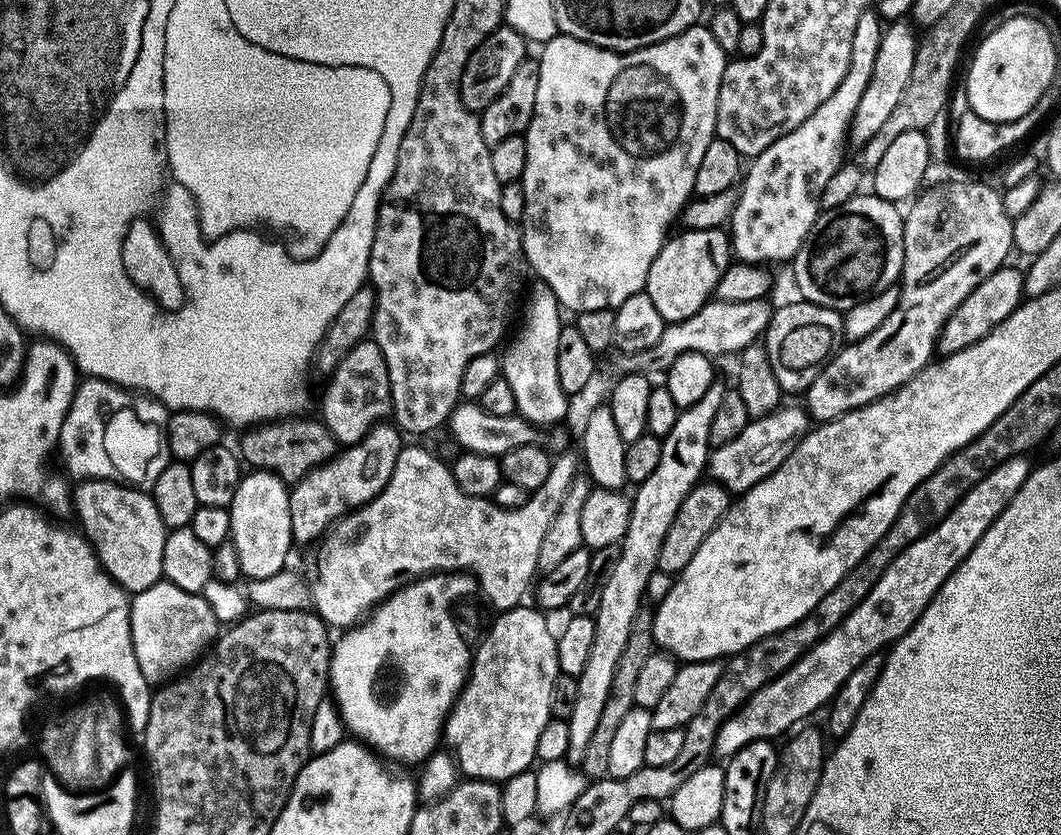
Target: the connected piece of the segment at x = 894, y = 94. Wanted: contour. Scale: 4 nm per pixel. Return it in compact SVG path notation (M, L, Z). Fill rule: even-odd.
M907 19L893 20L885 27L878 55L874 57L874 74L870 74L870 82L862 93L862 102L858 102L858 110L854 110L852 125L848 127L848 140L851 143L863 146L870 142L870 138L874 138L874 134L878 134L879 128L888 121L890 114L894 114L894 106L898 106L906 91L906 82L910 82L910 73L914 70L917 43L917 29Z

